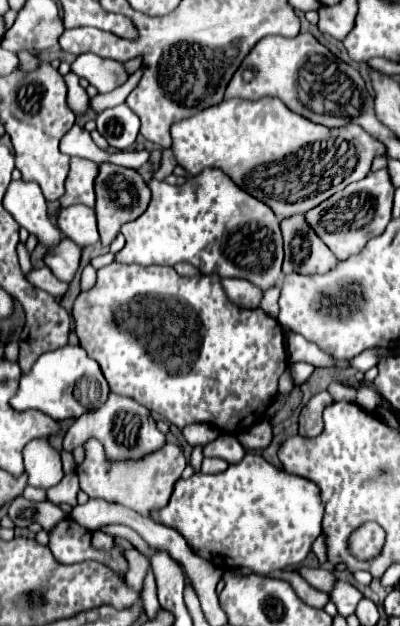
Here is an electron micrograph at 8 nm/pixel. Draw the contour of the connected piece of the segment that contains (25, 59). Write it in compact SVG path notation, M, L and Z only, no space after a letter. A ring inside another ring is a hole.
M21 51L17 54L19 60L20 60L20 69L25 72L29 73L34 71L39 66L39 58L26 52Z

